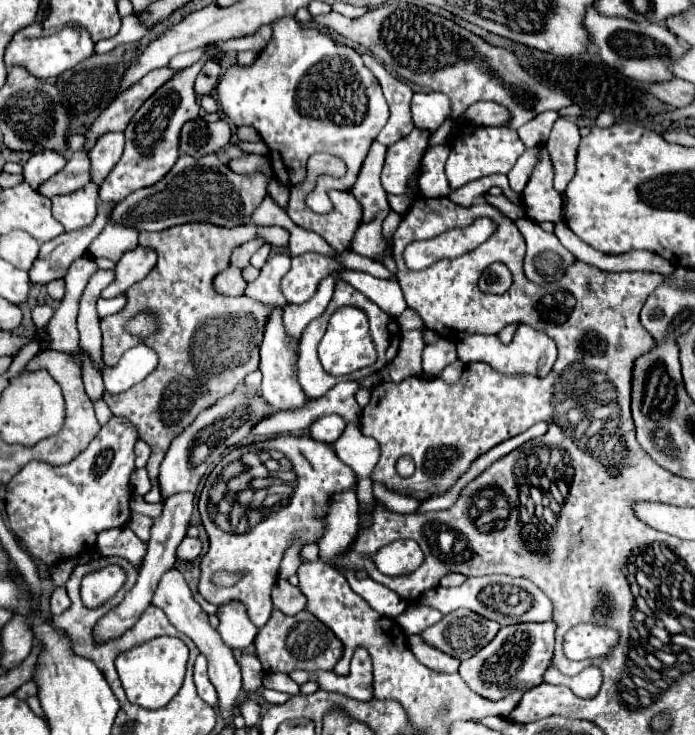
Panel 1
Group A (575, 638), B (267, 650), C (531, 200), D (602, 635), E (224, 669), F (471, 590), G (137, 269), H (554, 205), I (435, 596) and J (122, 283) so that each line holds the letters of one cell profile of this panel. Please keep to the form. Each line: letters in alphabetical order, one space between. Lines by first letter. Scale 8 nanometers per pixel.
A D
B
C H
E
F I
G J

